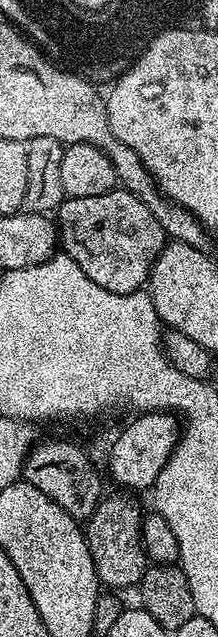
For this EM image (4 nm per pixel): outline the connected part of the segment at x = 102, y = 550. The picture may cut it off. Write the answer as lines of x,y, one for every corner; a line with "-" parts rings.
122,494
126,496
110,496
107,495
96,506
96,510
91,514
89,520
85,521
84,531
86,533
86,541
90,547
90,553
94,559
94,569
98,575
99,581
103,585
106,584
107,589
118,590
114,588
130,588
141,585
142,576
148,567
148,557
145,548
142,546
142,521
144,519
144,511
133,500
133,495

